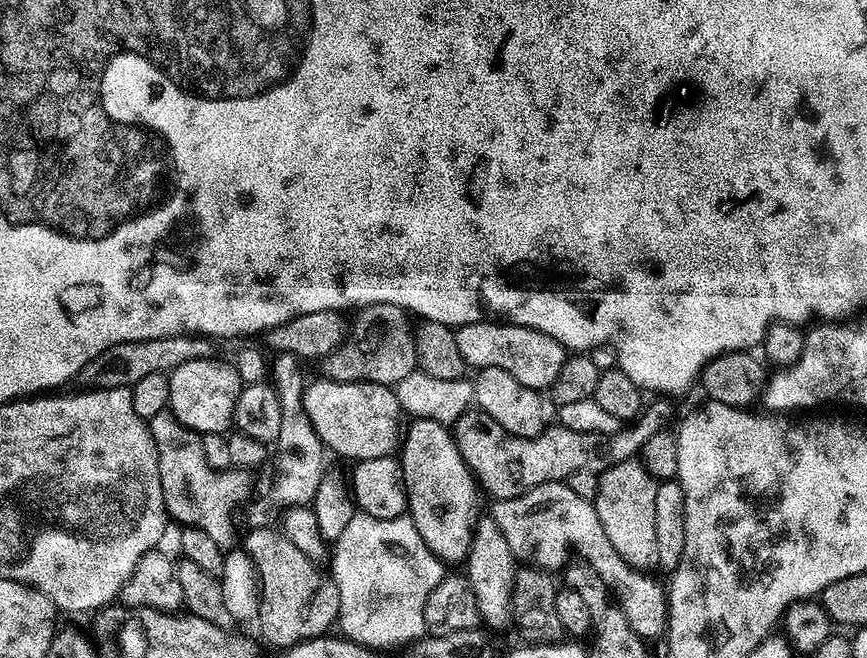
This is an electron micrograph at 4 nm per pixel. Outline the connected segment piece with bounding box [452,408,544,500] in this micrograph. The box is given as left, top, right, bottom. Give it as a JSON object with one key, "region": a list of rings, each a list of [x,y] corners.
{"region":[[[471,408],[465,411],[456,419],[452,425],[452,433],[458,446],[459,453],[467,462],[468,467],[472,469],[472,473],[477,480],[477,485],[484,489],[492,496],[494,500],[508,500],[510,497],[523,495],[532,489],[532,480],[512,480],[512,468],[520,468],[520,472],[532,472],[532,468],[536,468],[536,444],[544,444],[544,437],[540,434],[534,439],[518,439],[504,433],[502,426],[498,422],[477,408]]]}

